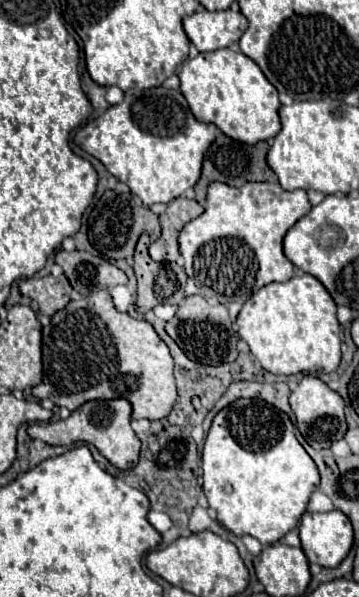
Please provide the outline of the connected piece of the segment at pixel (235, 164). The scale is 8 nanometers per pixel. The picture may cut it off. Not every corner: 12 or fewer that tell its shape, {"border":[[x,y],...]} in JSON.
{"border":[[218,134],[194,186],[204,204],[210,182],[242,186],[274,176],[268,144],[244,146]]}

